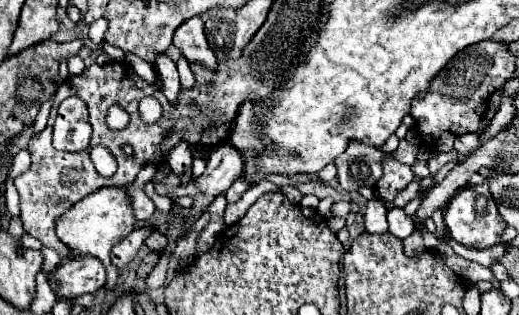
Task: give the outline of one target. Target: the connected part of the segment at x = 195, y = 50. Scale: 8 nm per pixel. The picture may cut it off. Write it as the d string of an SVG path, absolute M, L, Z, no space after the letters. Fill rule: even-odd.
M200 17L198 19L188 19L174 33L174 45L182 51L182 57L188 63L200 63L206 69L216 71L216 65L218 65L216 55L214 55L214 51L210 51L202 29L204 29L204 23L202 23Z

